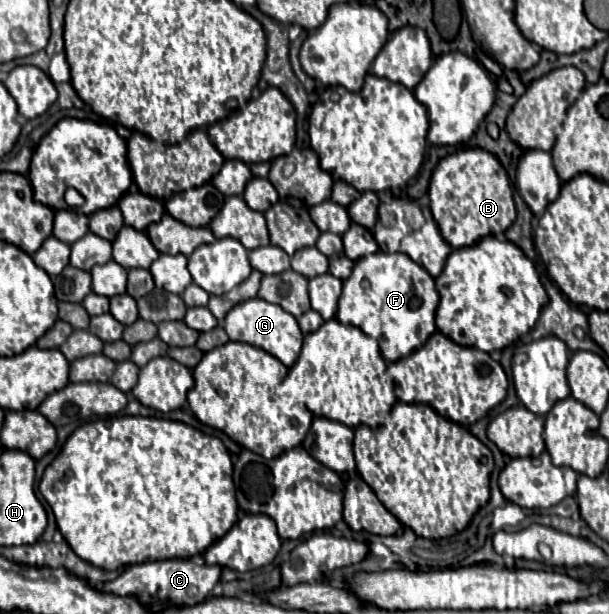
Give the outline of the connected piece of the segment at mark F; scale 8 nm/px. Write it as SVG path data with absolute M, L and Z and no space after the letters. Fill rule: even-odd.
M372 253L356 261L354 271L344 279L344 289L338 301L336 319L344 325L354 325L378 341L386 361L398 361L414 349L420 349L436 331L434 315L438 307L435 279L404 253Z

